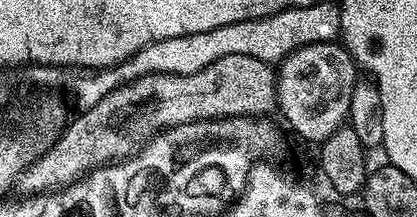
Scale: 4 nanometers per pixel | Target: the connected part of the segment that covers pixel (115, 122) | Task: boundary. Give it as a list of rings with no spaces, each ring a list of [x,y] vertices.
[[[225,55],[223,59],[214,59],[210,67],[194,71],[194,75],[168,75],[150,73],[110,91],[106,99],[94,103],[94,107],[77,112],[76,118],[65,124],[59,137],[48,148],[31,161],[18,178],[19,192],[35,195],[63,188],[71,182],[83,178],[91,171],[99,170],[107,161],[116,161],[119,157],[128,159],[158,131],[174,125],[189,125],[191,121],[210,121],[222,117],[261,118],[268,115],[276,104],[276,69],[269,62],[254,59],[254,55]]]

